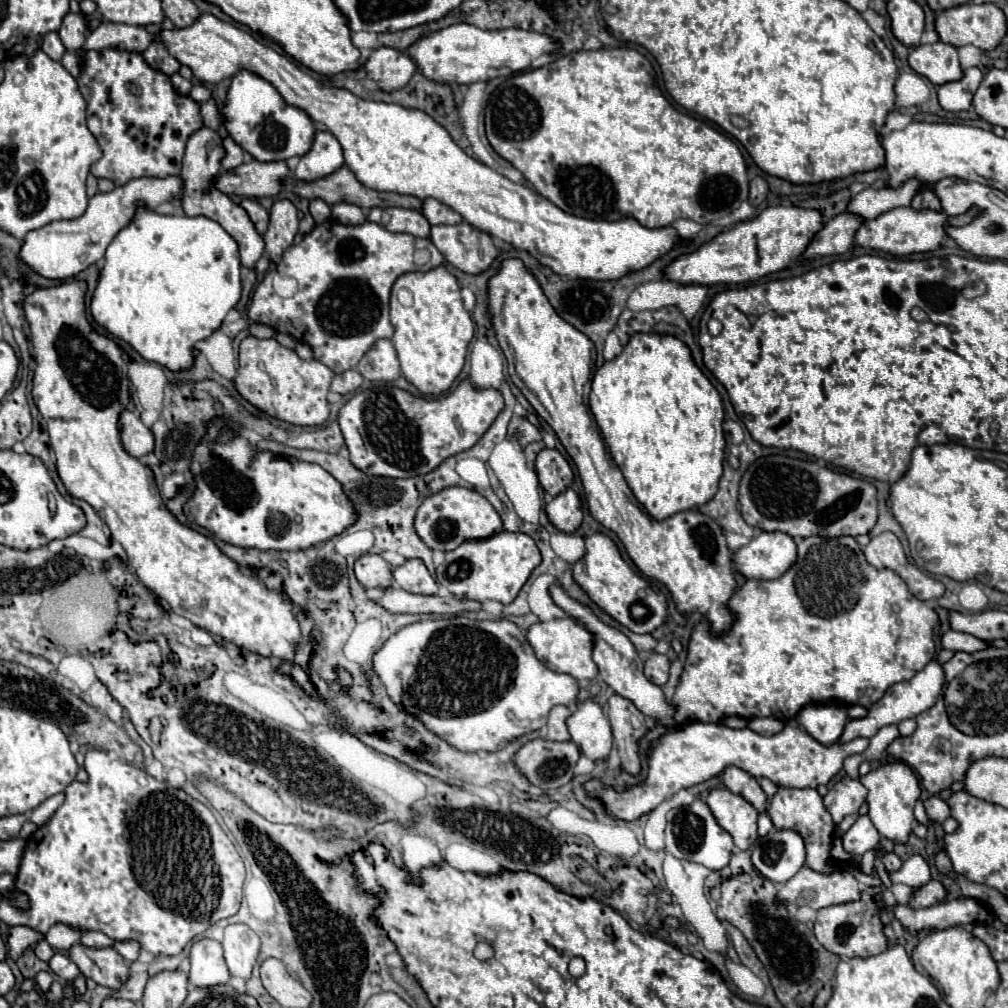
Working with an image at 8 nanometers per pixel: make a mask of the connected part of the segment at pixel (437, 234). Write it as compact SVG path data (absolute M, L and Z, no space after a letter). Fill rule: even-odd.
M468 222L456 226L432 226L428 240L434 242L444 260L450 260L452 266L468 274L486 270L500 252L488 234L476 232Z

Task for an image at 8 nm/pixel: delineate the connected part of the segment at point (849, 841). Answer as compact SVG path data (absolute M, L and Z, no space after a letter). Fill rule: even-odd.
M858 816L856 822L852 824L852 828L848 832L844 832L842 846L848 854L862 856L864 852L876 848L878 840L880 840L880 834L874 828L874 824L870 822L870 818L868 816Z

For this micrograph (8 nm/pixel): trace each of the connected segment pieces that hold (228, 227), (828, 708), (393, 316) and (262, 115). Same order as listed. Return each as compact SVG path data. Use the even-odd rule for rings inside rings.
M200 128L196 130L186 144L186 154L184 154L184 164L182 164L182 180L184 180L184 192L182 192L182 210L186 216L206 216L216 220L236 242L240 248L240 260L244 268L254 268L254 264L258 262L258 258L264 252L264 240L262 236L256 232L252 220L248 218L248 214L234 204L226 194L218 192L212 184L214 178L220 172L220 160L224 156L222 150L222 140L220 136L210 130L210 128Z
M826 702L826 704L808 704L798 712L794 718L814 740L818 740L824 746L830 746L838 742L846 722L848 714L842 704Z
M444 266L432 268L428 272L406 272L392 286L389 314L391 324L394 326L392 344L396 348L402 374L424 394L446 392L452 386L452 382L458 378L464 366L468 342L474 336L474 322L470 314L464 310L458 280Z
M240 70L230 78L226 90L226 104L222 106L224 126L232 140L244 140L240 146L260 162L288 160L302 156L310 150L314 140L314 120L300 108L294 108L282 100L278 90L250 70ZM250 134L250 136L248 136Z

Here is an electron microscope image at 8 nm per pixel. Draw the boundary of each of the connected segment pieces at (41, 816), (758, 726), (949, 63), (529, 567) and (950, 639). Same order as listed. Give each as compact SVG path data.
M60 792L60 794L54 794L54 796L50 796L50 798L46 798L36 810L30 812L30 820L32 820L34 824L42 826L42 824L60 808L62 802L64 802L64 794L62 794L62 792Z
M750 718L748 728L762 734L762 736L772 736L784 728L784 722L778 718Z
M940 40L934 44L912 48L908 62L918 74L926 76L936 86L962 78L962 68L958 62L956 48Z
M498 532L482 540L466 540L456 550L446 552L444 562L436 568L436 578L456 598L478 602L498 600L510 604L540 560L540 550L528 534Z
M948 630L944 636L942 636L942 648L946 650L964 650L964 652L978 652L978 650L984 650L988 648L988 644L984 640L978 640L970 634L962 634L962 632L956 632L956 630Z

